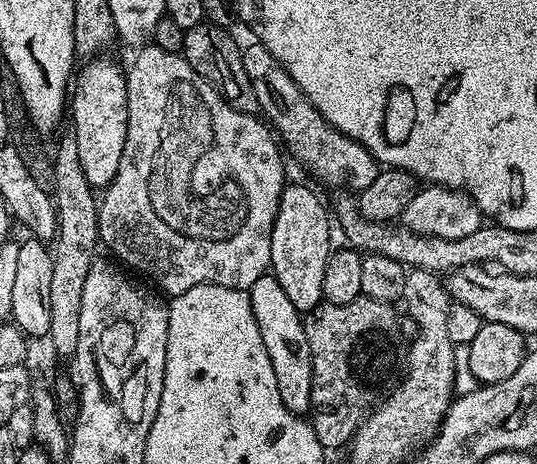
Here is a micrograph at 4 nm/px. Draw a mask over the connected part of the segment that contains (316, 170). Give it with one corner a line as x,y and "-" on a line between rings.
254,40
251,43
251,46
241,47
244,76
248,76
248,84
252,84
252,92
256,92
258,109
263,115
266,113
265,121
272,127
281,145
285,149
287,146
288,149
303,154
306,157
302,162
303,168
326,186
338,186
334,188
341,188
346,192
359,192
368,188
380,171
380,164
371,156
368,148
328,124
328,120
324,120
324,116
316,112
308,96
300,92
296,80
288,76
276,56
272,56
272,52
268,52
262,42

